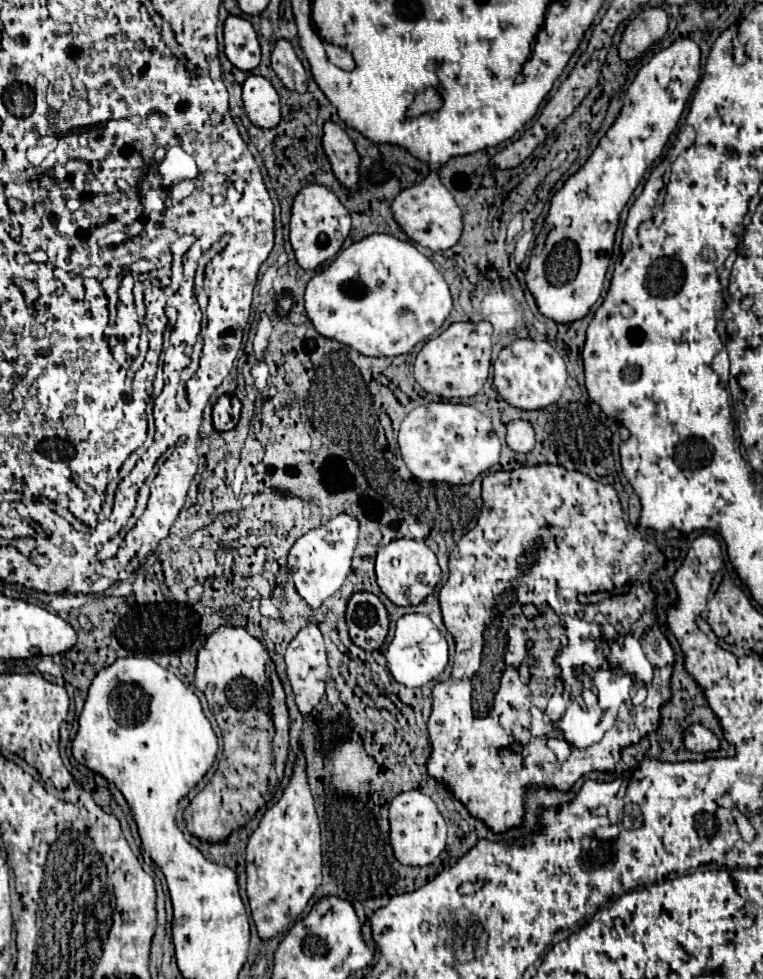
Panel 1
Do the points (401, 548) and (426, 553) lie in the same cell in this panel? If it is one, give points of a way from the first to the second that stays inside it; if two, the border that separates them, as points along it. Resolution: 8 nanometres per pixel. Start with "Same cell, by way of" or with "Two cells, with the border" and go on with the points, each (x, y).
Same cell, by way of (414, 547)

